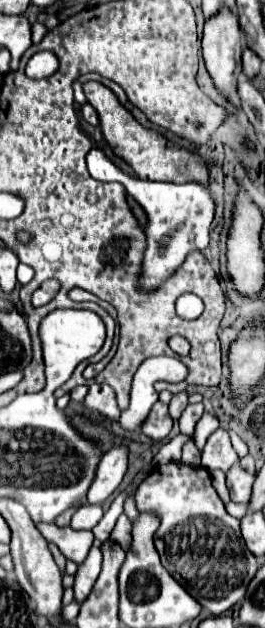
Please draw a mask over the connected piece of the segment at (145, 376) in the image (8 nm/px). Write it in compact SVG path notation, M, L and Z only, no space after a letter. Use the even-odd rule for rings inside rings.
M151 357L141 363L133 377L131 385L131 397L127 409L121 413L121 427L127 431L139 429L141 421L149 415L149 409L155 405L159 393L155 391L155 381L168 381L178 383L188 375L188 369L181 365L181 361L175 361L173 357Z

